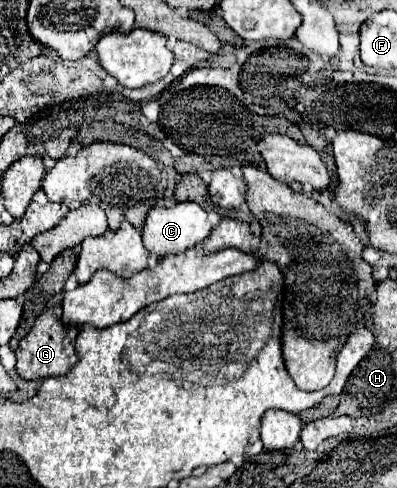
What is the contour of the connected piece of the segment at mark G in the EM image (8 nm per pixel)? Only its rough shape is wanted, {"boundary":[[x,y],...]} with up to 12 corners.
{"boundary":[[44,310],[20,340],[16,372],[62,376],[76,364],[78,328]]}

